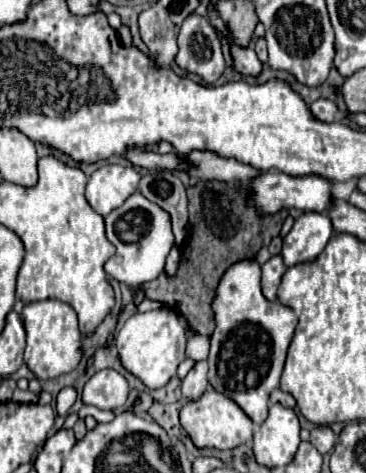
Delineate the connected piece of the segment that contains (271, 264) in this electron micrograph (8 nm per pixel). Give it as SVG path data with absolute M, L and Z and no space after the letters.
M273 256L271 260L267 260L261 266L261 290L269 302L277 300L277 286L281 282L281 276L285 274L285 270L287 270L287 266L283 264L281 256Z

